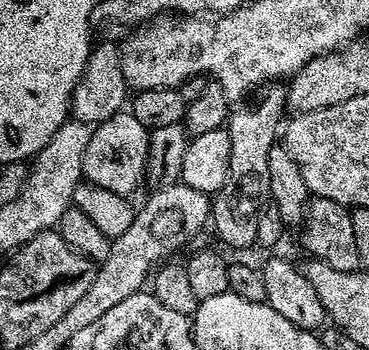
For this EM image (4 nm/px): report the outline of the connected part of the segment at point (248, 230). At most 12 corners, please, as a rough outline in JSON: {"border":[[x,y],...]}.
{"border":[[284,83],[230,111],[231,162],[211,200],[233,248],[257,244]]}

